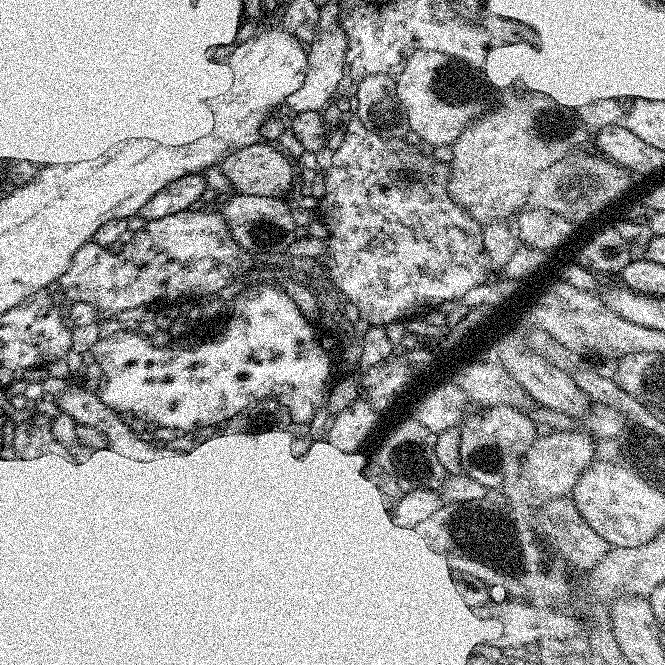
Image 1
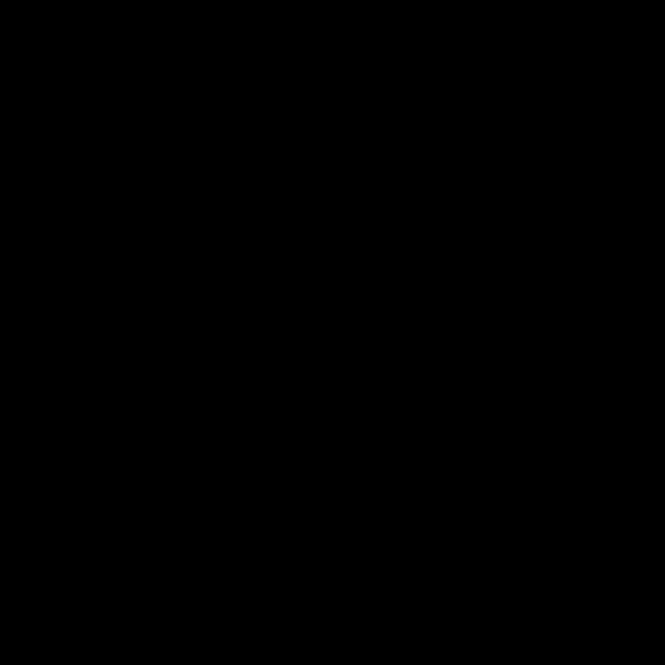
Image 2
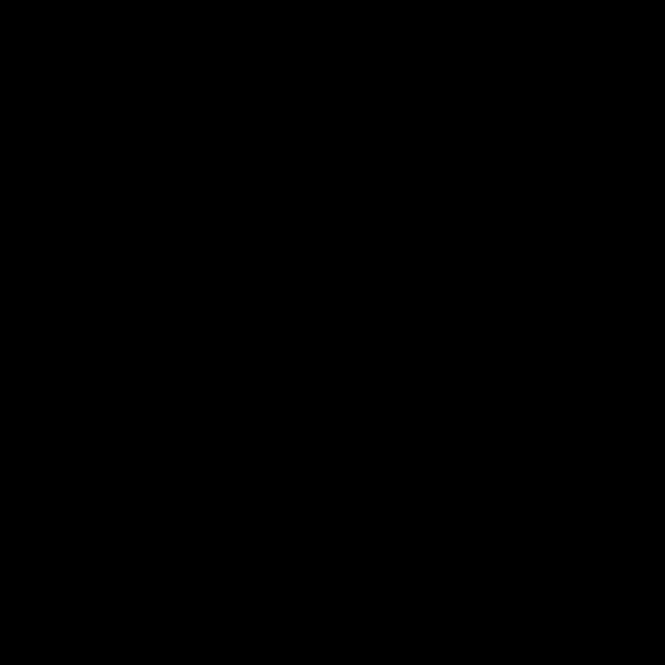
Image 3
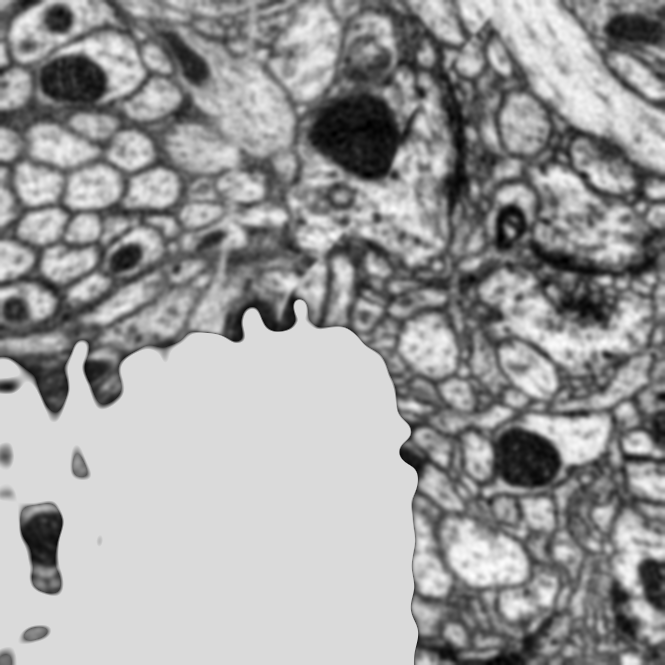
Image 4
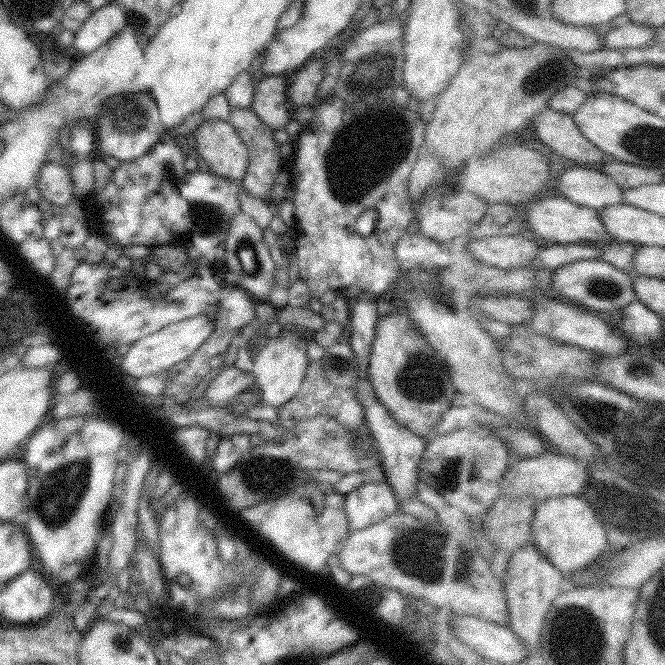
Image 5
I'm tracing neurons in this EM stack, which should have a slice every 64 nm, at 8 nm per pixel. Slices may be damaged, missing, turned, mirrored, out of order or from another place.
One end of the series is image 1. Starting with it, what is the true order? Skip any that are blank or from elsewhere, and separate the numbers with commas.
1, 4, 5

